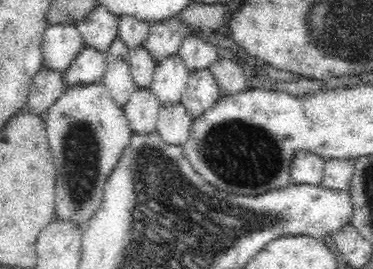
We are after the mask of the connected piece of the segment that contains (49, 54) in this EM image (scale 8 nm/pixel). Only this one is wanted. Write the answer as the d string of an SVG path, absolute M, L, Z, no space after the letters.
M75 24L49 25L44 30L41 43L43 66L63 74L84 45Z

